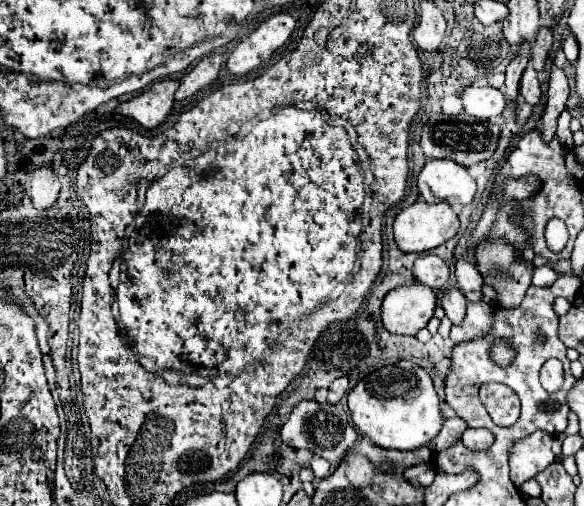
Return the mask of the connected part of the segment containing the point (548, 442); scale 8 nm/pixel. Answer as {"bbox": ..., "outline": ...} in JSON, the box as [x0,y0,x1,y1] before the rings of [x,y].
{"bbox":[508,430,554,486],"outline":[[[542,430],[518,440],[512,446],[508,460],[510,460],[510,478],[516,486],[534,478],[538,472],[542,472],[554,462],[550,446],[552,446],[552,436],[548,436]]]}

